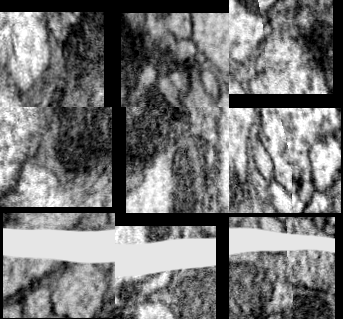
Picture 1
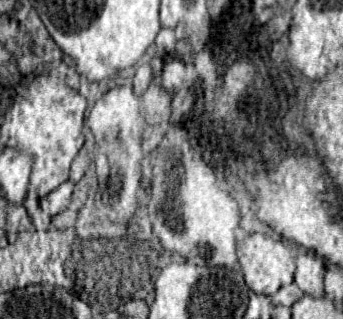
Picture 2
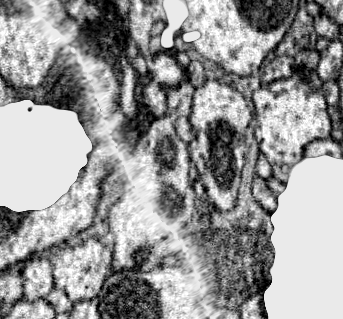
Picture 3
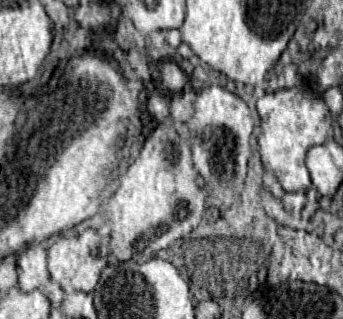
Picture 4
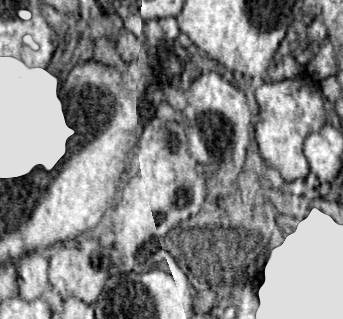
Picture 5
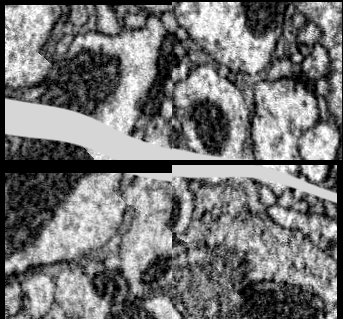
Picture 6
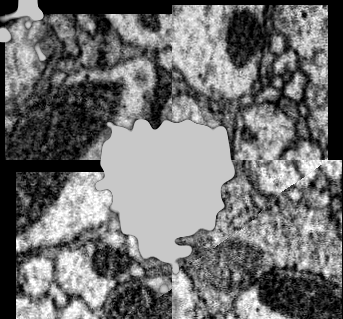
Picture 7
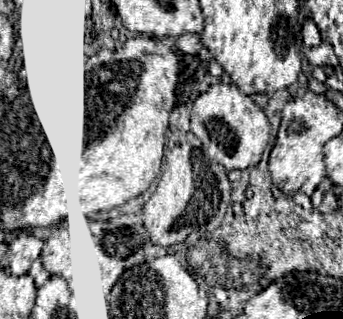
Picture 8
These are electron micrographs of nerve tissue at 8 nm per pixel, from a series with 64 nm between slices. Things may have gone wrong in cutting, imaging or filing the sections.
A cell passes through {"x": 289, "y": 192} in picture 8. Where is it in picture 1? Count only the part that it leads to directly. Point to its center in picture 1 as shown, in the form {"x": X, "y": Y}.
{"x": 287, "y": 86}

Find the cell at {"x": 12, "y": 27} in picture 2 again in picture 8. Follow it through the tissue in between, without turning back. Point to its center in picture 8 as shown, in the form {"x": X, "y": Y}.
{"x": 317, "y": 57}

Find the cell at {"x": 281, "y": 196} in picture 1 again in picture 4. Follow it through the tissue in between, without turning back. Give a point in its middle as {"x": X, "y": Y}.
{"x": 297, "y": 201}

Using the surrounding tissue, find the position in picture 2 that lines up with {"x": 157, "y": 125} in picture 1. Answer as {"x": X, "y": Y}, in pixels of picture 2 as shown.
{"x": 200, "y": 133}

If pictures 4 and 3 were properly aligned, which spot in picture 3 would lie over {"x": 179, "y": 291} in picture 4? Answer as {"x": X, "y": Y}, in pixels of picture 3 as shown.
{"x": 185, "y": 296}

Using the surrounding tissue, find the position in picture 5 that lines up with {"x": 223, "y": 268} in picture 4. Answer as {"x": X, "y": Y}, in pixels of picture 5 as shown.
{"x": 221, "y": 257}

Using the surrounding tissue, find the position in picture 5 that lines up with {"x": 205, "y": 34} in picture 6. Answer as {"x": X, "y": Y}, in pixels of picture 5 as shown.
{"x": 207, "y": 40}

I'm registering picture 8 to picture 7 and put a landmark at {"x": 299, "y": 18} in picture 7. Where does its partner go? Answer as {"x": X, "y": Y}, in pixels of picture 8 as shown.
{"x": 334, "y": 8}

